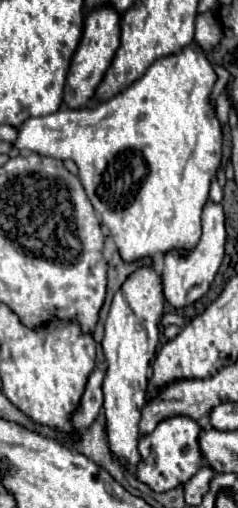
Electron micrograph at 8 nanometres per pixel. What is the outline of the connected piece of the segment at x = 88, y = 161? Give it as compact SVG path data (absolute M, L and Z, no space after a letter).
M186 46L180 54L158 58L140 80L108 102L84 110L60 108L54 114L24 120L18 128L16 148L50 158L72 158L76 162L80 182L94 210L108 226L122 260L134 262L176 248L190 250L202 234L200 214L208 200L210 180L222 160L222 128L210 104L214 82L216 74L206 54L198 54L192 46Z

